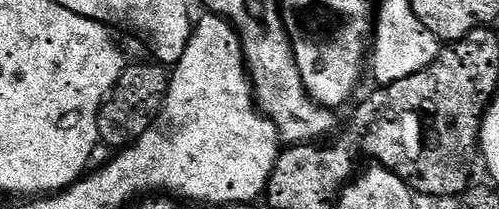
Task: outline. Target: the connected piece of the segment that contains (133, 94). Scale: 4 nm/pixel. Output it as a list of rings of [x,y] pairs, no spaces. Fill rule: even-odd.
[[[158,63],[131,65],[124,68],[103,106],[99,108],[99,140],[105,146],[126,147],[132,145],[159,117],[167,98],[169,73]]]

